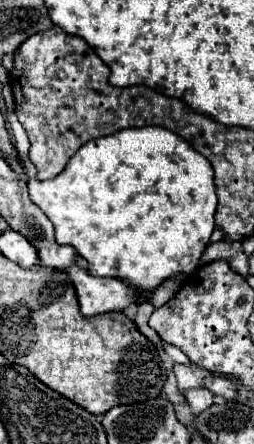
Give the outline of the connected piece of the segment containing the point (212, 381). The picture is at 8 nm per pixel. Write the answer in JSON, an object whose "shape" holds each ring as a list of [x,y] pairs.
{"shape":[[[211,374],[211,376],[207,376],[203,380],[203,388],[209,388],[213,394],[219,394],[219,396],[223,396],[227,400],[235,400],[237,398],[235,384],[231,380],[221,378],[221,376],[215,376],[215,374]]]}

